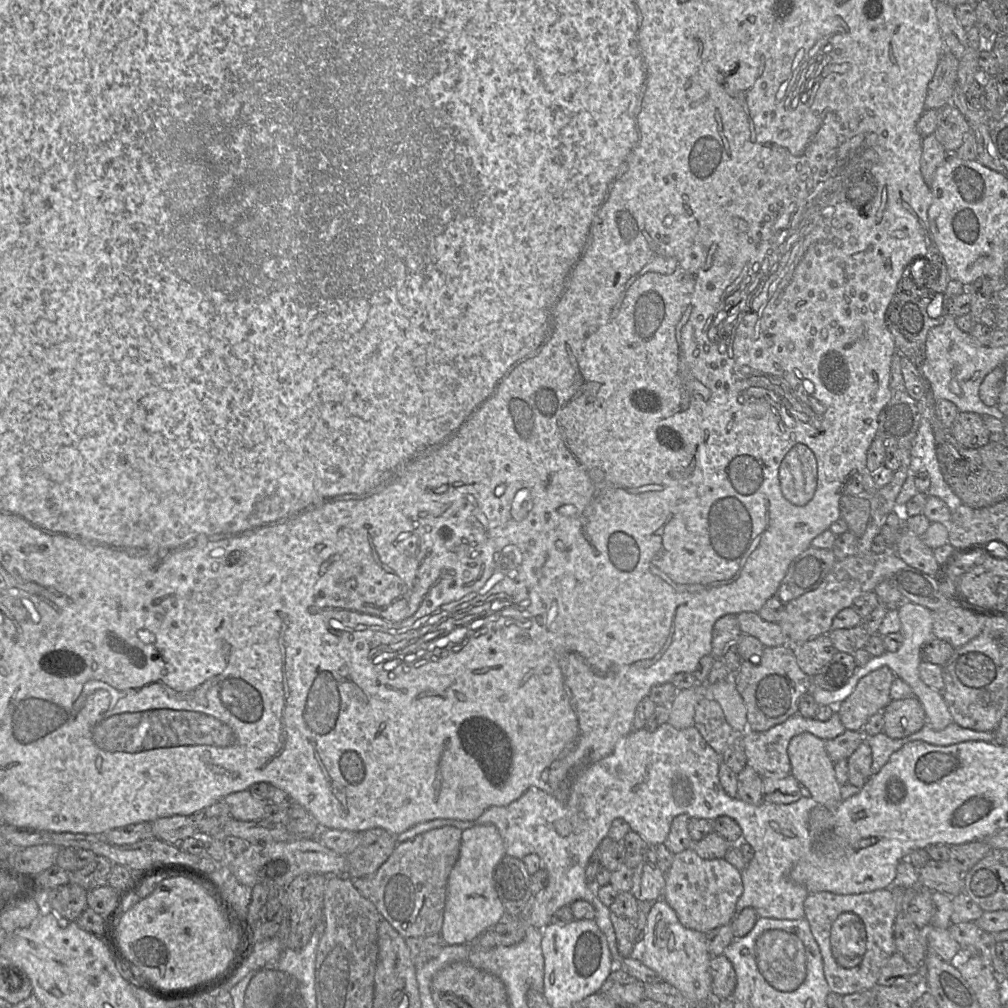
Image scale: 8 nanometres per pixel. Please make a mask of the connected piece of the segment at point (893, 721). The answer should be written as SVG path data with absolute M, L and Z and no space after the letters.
M915 696L901 700L891 699L882 713L883 732L892 739L907 737L926 724L925 710Z

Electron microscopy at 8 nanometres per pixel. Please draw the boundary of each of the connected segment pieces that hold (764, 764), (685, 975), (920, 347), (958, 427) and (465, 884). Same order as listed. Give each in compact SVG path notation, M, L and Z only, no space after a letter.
M837 711L827 721L819 721L815 718L806 719L798 713L788 718L785 722L776 725L764 732L746 730L742 735L742 742L746 755L746 765L751 767L761 777L789 775L791 764L788 758L788 745L790 740L801 734L810 733L817 738L826 741L841 735L846 728L843 726Z
M664 899L652 903L642 947L638 951L638 958L645 966L657 972L664 982L677 988L686 998L709 1002L712 999L711 957L705 933L684 927Z
M933 243L930 255L924 259L926 260L925 281L916 284L910 275L911 267L908 265L885 313L886 326L894 338L897 351L908 357L916 366L920 366L924 361L929 330L942 324L950 314L950 297L946 290L950 278L945 261Z
M959 412L950 431L956 441L966 448L978 448L990 442L983 417L973 412Z
M478 825L462 831L460 853L450 872L440 935L446 945L470 943L505 914L498 897L493 871L506 855L503 839L494 825Z

